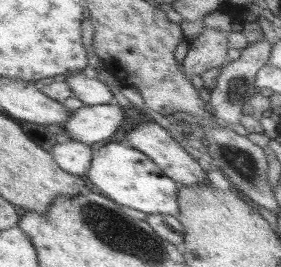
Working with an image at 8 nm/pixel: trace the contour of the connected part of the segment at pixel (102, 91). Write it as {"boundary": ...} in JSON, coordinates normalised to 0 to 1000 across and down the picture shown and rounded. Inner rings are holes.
{"boundary":[[[299,273],[238,288],[231,307],[249,322],[260,360],[270,360],[310,397],[388,390],[409,382],[391,322],[349,292],[313,292]]]}

